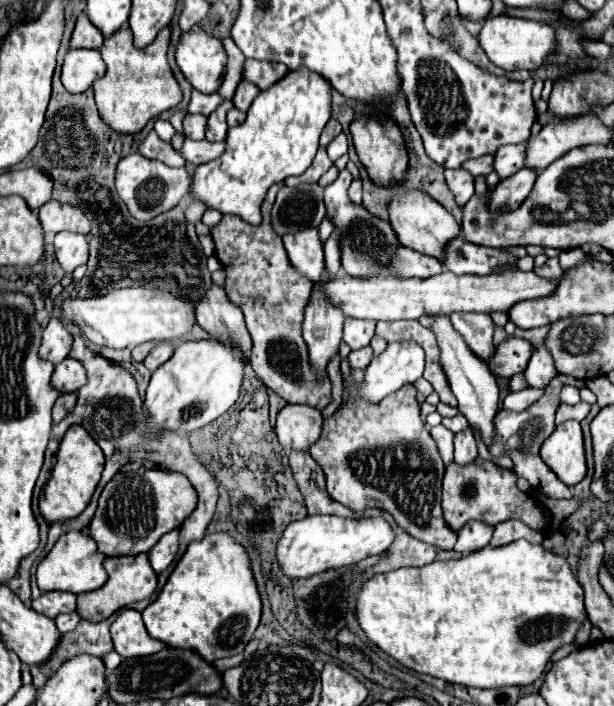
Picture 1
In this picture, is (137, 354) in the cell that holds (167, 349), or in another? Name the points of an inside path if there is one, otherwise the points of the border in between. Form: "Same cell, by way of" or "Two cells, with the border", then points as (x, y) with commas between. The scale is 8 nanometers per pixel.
Two cells, with the border (143, 363), (143, 360), (145, 360), (145, 358), (149, 355), (149, 352), (151, 352), (151, 350), (157, 344)

